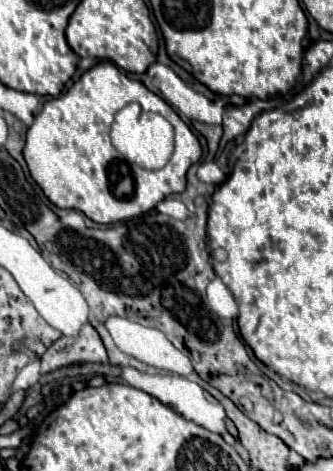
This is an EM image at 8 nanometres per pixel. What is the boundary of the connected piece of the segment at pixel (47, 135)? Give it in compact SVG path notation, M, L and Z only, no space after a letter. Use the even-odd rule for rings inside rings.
M101 61L85 71L65 95L45 101L27 131L23 155L31 177L53 205L77 209L95 223L111 225L155 209L171 193L181 193L187 169L201 157L201 145L167 101L149 91L141 81L129 79L113 63ZM127 103L139 103L145 111L163 115L175 127L175 153L163 169L139 169L129 161L121 161L123 157L113 149L109 129L115 113Z

